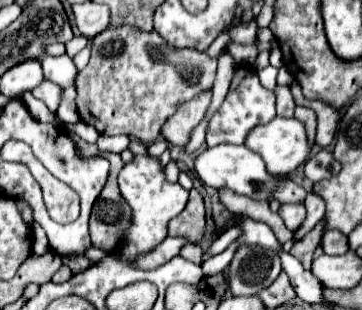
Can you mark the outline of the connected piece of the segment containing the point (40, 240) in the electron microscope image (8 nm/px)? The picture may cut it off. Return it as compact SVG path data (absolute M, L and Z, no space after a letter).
M32 223L32 247L34 247L34 253L38 253L38 255L44 255L48 251L46 233L38 223Z

